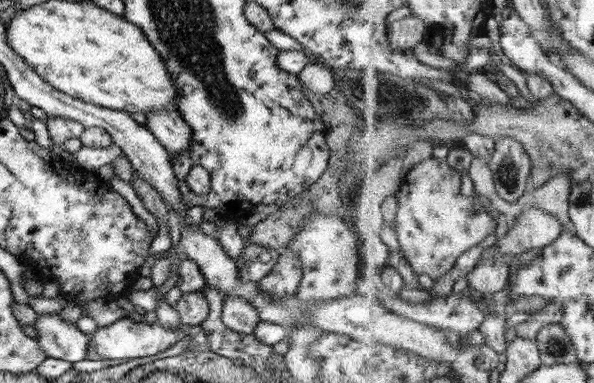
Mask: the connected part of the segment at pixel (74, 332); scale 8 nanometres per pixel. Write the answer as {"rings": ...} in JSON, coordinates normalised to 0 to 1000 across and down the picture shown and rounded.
{"rings":[[[98,815],[66,822],[56,854],[64,901],[79,935],[113,945],[143,937],[146,872],[136,869],[125,841],[103,836]]]}

